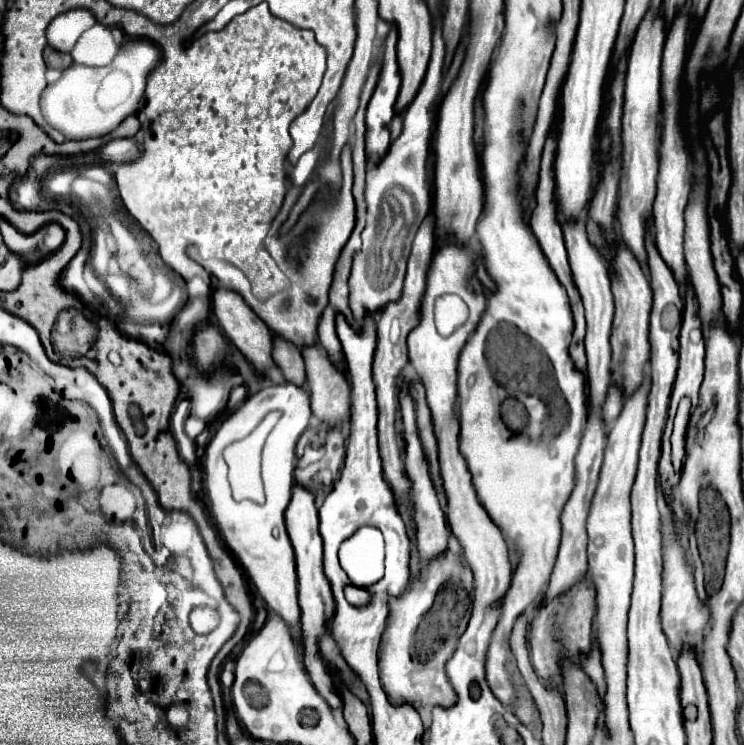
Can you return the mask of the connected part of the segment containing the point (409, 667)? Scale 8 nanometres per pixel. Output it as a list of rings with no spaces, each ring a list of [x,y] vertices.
[[[452,538],[452,542],[450,542],[450,546],[446,548],[446,552],[442,552],[442,556],[438,556],[438,560],[430,560],[430,564],[426,564],[426,568],[422,568],[422,564],[418,564],[416,568],[418,568],[418,570],[416,570],[414,578],[412,578],[410,584],[408,584],[408,594],[404,592],[402,596],[390,598],[390,602],[388,602],[388,606],[390,606],[390,620],[388,620],[388,628],[386,628],[386,632],[384,632],[384,644],[382,644],[382,648],[380,648],[380,662],[378,662],[378,664],[380,664],[380,680],[382,680],[384,690],[386,690],[386,692],[390,690],[388,698],[390,698],[392,704],[410,704],[410,706],[414,706],[414,708],[434,708],[434,706],[450,708],[450,706],[456,704],[456,692],[454,692],[454,688],[452,688],[452,684],[450,684],[450,680],[448,680],[448,676],[446,676],[446,668],[444,668],[444,666],[446,666],[446,662],[450,660],[450,654],[454,654],[454,648],[456,648],[456,644],[458,644],[458,636],[462,636],[462,630],[466,630],[466,624],[468,624],[468,620],[470,620],[472,594],[474,594],[474,574],[470,572],[470,568],[466,568],[466,562],[462,560],[460,548],[458,548],[458,544],[454,542],[454,538]]]

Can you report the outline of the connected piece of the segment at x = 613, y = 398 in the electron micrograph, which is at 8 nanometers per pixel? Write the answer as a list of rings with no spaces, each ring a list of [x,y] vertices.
[[[610,386],[610,392],[608,392],[606,404],[604,404],[604,420],[606,420],[606,424],[612,424],[618,418],[620,410],[622,410],[622,404],[624,404],[622,388]]]

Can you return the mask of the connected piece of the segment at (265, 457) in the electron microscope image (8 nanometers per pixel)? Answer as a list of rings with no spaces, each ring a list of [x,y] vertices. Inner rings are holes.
[[[290,382],[280,386],[268,386],[250,396],[240,408],[236,408],[218,428],[216,436],[210,440],[204,452],[202,472],[204,472],[204,490],[210,500],[210,516],[214,516],[220,534],[224,536],[228,548],[238,558],[240,566],[246,570],[250,582],[256,586],[258,594],[266,600],[270,612],[282,616],[290,628],[294,638],[298,638],[298,574],[294,564],[294,550],[284,526],[284,510],[288,508],[292,486],[294,486],[294,468],[296,468],[296,442],[306,430],[310,422],[310,394],[306,388],[298,388]],[[280,410],[280,420],[274,430],[268,434],[266,444],[262,448],[262,480],[264,480],[264,494],[266,502],[256,504],[250,500],[236,502],[230,492],[230,484],[226,478],[226,462],[222,458],[222,450],[244,436],[248,436],[262,418],[272,412]]]

